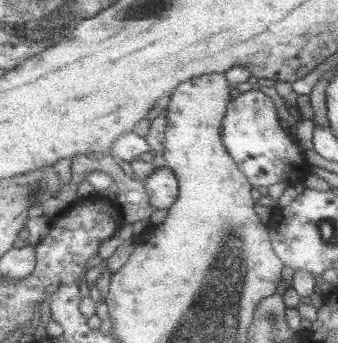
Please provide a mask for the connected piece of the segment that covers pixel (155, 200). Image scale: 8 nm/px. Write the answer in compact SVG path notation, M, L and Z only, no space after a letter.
M170 167L156 168L147 181L151 204L155 209L170 210L181 195L181 177Z

